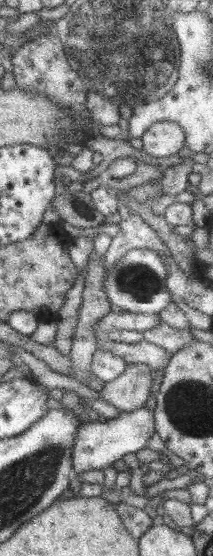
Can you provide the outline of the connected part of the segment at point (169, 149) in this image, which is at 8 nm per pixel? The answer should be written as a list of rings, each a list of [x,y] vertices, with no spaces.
[[[169,121],[151,125],[140,138],[143,150],[152,157],[173,156],[186,145],[183,128]]]

